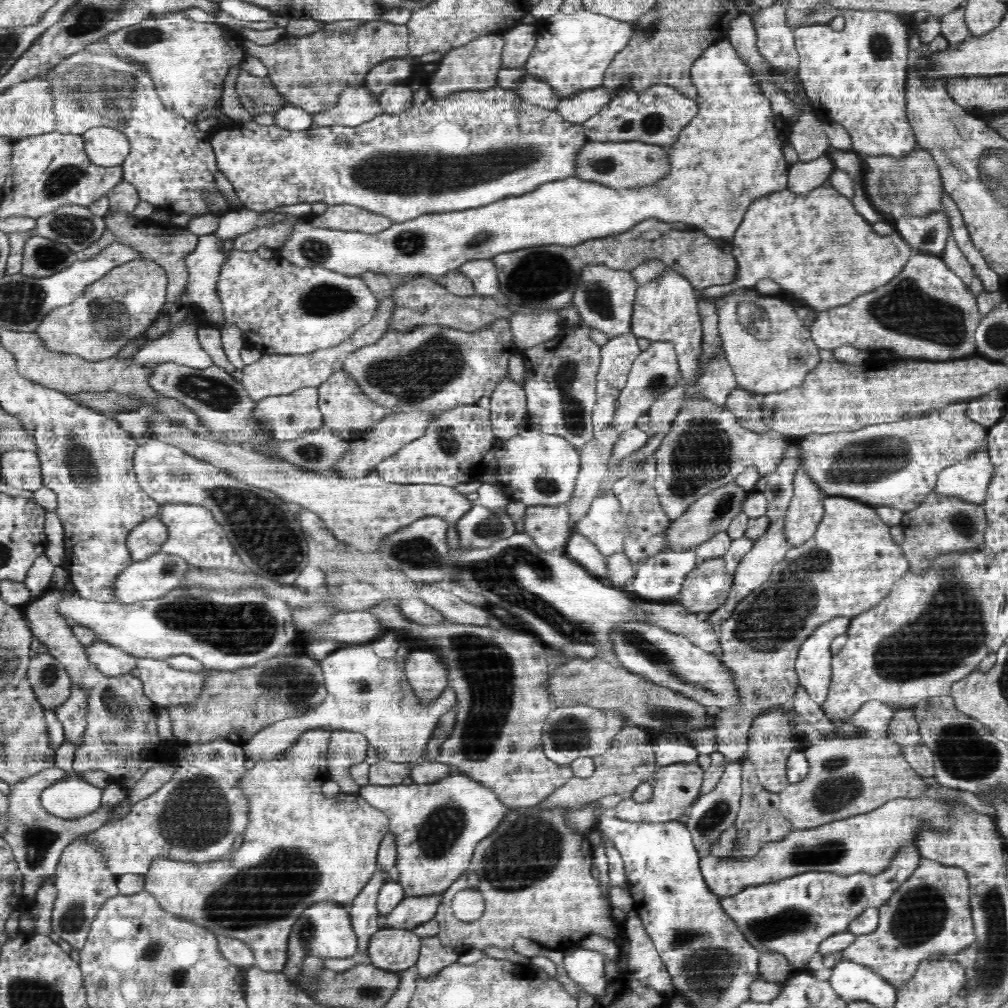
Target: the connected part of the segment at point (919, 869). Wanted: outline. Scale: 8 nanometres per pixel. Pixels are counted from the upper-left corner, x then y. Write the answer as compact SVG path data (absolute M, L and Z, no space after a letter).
M921 857L919 860L919 865L916 867L916 870L910 875L910 878L906 882L901 883L897 887L896 892L884 903L882 906L879 906L879 923L876 927L876 930L873 930L871 933L860 935L855 938L855 941L841 951L842 958L844 960L850 960L851 962L866 964L867 967L874 968L878 971L888 982L894 983L899 989L904 988L905 984L912 978L912 975L916 972L918 966L926 958L930 958L932 954L956 954L962 948L969 947L976 940L973 920L972 920L972 911L971 911L971 902L970 902L970 891L968 884L967 871L960 868L959 866L946 866L944 863L938 862L935 859L929 859Z

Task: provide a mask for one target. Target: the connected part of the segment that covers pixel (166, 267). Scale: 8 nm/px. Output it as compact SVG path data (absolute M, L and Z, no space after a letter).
M112 214L110 218L105 217L105 227L118 236L116 242L124 244L135 244L143 258L156 262L167 275L170 284L167 288L166 302L176 302L183 296L184 290L188 288L188 269L186 269L186 255L189 255L199 241L196 234L192 234L186 227L179 227L175 224L162 224L152 219L138 219L132 214L131 218Z

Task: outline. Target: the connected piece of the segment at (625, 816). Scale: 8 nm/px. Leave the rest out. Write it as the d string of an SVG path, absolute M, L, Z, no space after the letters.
M695 761L676 763L659 767L649 781L652 785L652 798L646 802L636 802L630 796L614 807L614 816L630 822L669 822L683 815L685 809L700 796L705 770Z

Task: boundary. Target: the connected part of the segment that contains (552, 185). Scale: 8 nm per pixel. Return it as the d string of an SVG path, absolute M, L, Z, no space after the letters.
M728 40L718 41L712 46L708 46L704 50L700 58L696 58L691 68L691 79L694 83L694 87L697 90L697 113L692 120L681 128L680 134L677 134L676 142L673 142L670 147L666 148L669 156L669 170L666 172L665 177L657 179L655 183L645 184L643 187L628 187L625 189L616 190L609 186L604 186L603 183L599 182L588 182L584 179L578 178L575 175L569 176L568 178L556 179L552 182L545 182L540 186L537 186L534 190L528 191L526 194L512 195L506 198L502 198L500 201L492 202L487 206L480 206L479 208L472 208L469 210L460 210L455 213L433 213L414 218L413 220L406 222L398 222L392 224L390 228L377 234L363 234L356 231L342 231L342 230L330 230L323 227L315 227L314 219L306 219L306 217L296 217L292 214L274 214L274 212L267 211L254 211L251 209L241 209L236 211L223 212L220 215L220 224L216 228L215 235L220 241L229 241L240 237L241 235L247 234L255 229L261 228L275 228L276 225L286 224L290 226L290 234L286 240L284 246L280 248L278 254L290 263L295 263L298 267L326 267L327 270L338 271L339 274L351 275L354 277L362 278L364 272L374 272L375 274L392 273L395 275L414 275L414 277L429 276L436 278L438 276L444 276L449 272L458 272L460 268L466 263L466 260L472 261L473 259L494 259L496 255L523 249L532 246L545 246L545 245L560 245L560 246L575 246L580 245L582 242L590 241L593 239L600 239L605 237L611 237L612 235L618 235L628 230L631 230L636 224L646 221L650 218L656 218L662 222L686 222L690 226L698 226L702 228L702 232L709 238L724 239L728 242L732 242L735 233L739 230L740 224L747 214L747 211L751 209L752 204L763 197L769 197L771 194L779 193L781 190L787 188L788 184L788 172L790 166L784 159L783 148L789 143L789 134L791 132L784 132L784 126L780 126L780 116L776 116L770 108L770 101L765 97L765 94L759 88L759 82L753 77L753 70L738 56L734 47Z

